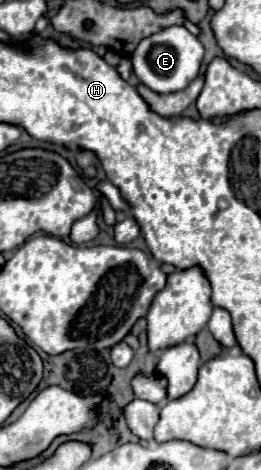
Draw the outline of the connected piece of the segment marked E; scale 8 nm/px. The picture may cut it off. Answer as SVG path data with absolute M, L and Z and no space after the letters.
M169 26L149 38L143 38L137 50L131 54L133 72L153 92L169 94L189 86L199 76L203 60L203 46L197 36L193 36L185 26Z

